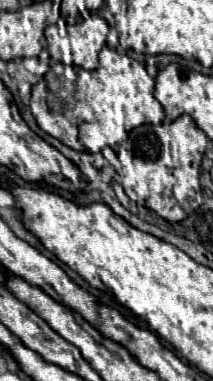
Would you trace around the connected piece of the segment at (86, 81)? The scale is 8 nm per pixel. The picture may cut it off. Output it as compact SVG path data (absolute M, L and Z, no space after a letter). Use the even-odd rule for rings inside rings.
M104 47L100 51L100 67L94 71L86 71L82 67L76 65L62 65L62 69L58 71L58 65L52 65L50 71L34 85L32 89L32 103L30 109L36 117L36 123L40 125L40 129L56 139L60 139L64 145L76 145L78 151L90 151L90 153L98 153L104 147L114 147L116 143L124 141L128 131L132 131L134 127L140 127L142 124L158 125L164 119L164 111L162 105L154 99L154 79L148 75L146 67L142 63L138 63L136 59L130 59L128 55L120 55L118 51ZM58 89L62 89L68 97L56 97Z

